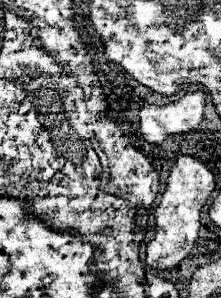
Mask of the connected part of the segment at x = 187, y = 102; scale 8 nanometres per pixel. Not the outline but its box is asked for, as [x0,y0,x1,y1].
[141,91,205,145]

